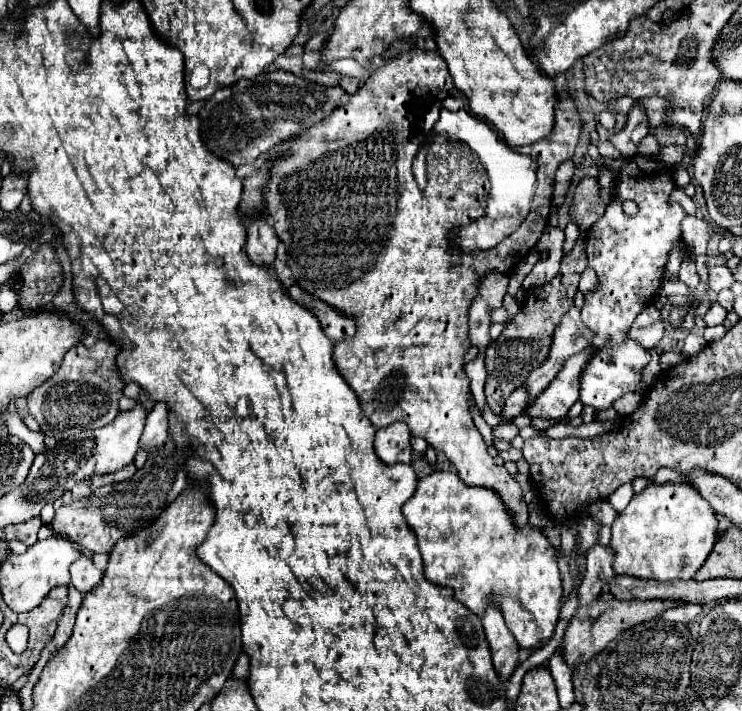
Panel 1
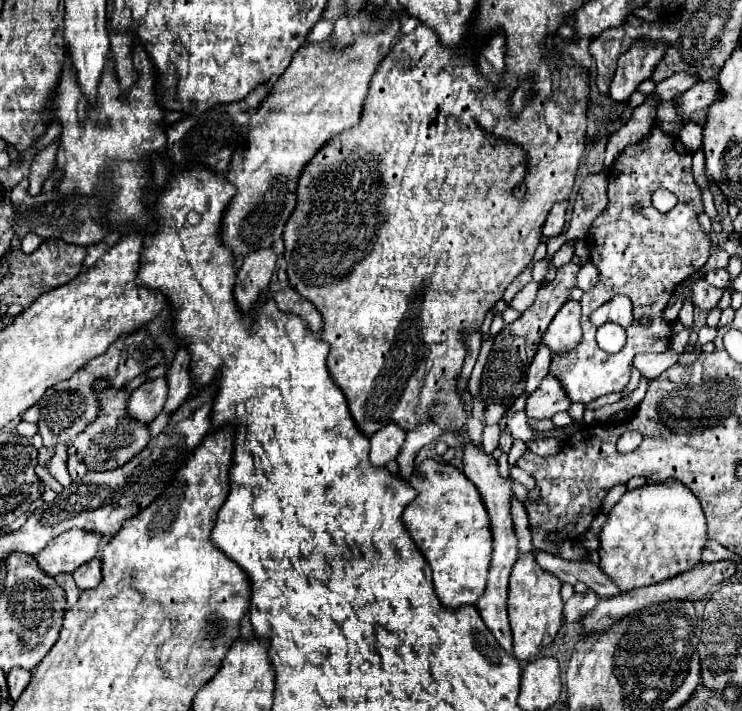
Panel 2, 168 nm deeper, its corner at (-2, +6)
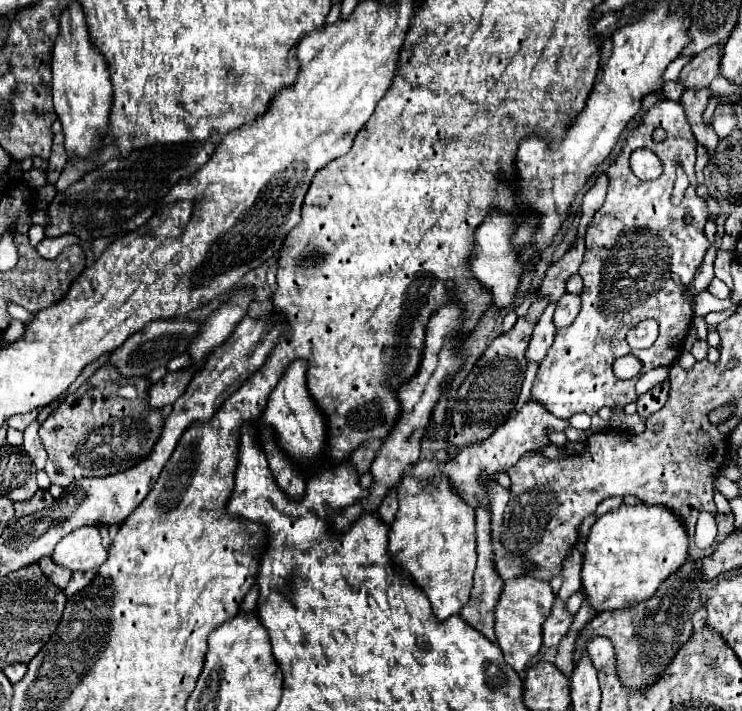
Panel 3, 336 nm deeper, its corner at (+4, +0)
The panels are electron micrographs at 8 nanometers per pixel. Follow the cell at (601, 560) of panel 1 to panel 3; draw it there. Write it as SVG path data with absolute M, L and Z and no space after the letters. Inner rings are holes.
M555 598L553 610L543 624L543 644L557 646L561 638L567 634L567 630L571 628L571 624L573 624L573 614L565 610L565 602L561 598Z

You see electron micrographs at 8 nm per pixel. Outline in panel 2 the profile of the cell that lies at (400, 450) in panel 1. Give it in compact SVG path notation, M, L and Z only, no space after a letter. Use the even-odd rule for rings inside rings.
M389 424L387 428L375 432L375 436L369 438L371 464L373 466L385 466L387 462L395 460L395 456L399 454L399 448L403 446L403 436L405 436L405 432L395 428L395 424Z

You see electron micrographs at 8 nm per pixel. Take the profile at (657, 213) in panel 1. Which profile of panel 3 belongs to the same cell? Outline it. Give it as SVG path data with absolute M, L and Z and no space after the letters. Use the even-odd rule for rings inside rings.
M663 100L663 102L665 104L651 106L643 114L641 124L629 130L625 144L621 146L615 162L611 162L611 166L607 170L609 190L607 190L605 204L595 212L591 224L587 226L587 234L585 234L585 258L579 268L579 274L585 282L583 292L581 292L581 300L583 300L581 312L569 328L559 330L555 334L555 342L549 348L547 358L539 364L539 372L535 376L533 390L531 390L531 398L541 402L557 418L571 418L577 412L585 412L585 414L593 416L603 406L613 408L619 404L625 406L629 402L635 402L637 400L637 394L635 394L637 378L657 366L673 364L675 358L683 350L683 342L685 342L689 324L693 320L693 302L683 298L683 290L695 278L695 272L701 266L705 252L709 248L709 242L703 234L703 226L709 220L709 212L707 212L707 206L701 202L701 198L697 198L697 194L695 194L695 186L697 186L695 148L697 148L697 142L693 138L691 126L687 124L681 104L667 102L667 100ZM657 128L663 128L667 132L665 140L661 140L661 142L653 140L653 132ZM635 148L649 148L657 154L657 158L663 164L663 174L657 180L639 180L631 172L629 154ZM677 168L683 168L685 174L691 176L689 178L691 186L687 188L681 204L673 204L673 184L675 184ZM685 212L693 214L693 224L689 224L689 226L683 222ZM645 318L653 318L659 322L659 338L655 340L655 344L649 350L633 350L625 342L625 334L639 320L645 320ZM627 354L637 356L643 366L641 366L639 376L635 376L631 380L619 380L613 374L613 362L617 360L617 356L627 356Z

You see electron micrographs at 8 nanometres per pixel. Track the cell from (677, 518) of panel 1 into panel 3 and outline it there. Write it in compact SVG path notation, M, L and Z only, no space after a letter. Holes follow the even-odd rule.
M621 504L597 518L587 538L587 552L583 556L581 582L587 592L589 604L601 610L617 610L635 606L645 598L651 598L655 590L677 572L685 560L689 548L689 534L681 526L681 518L667 506L649 504Z

